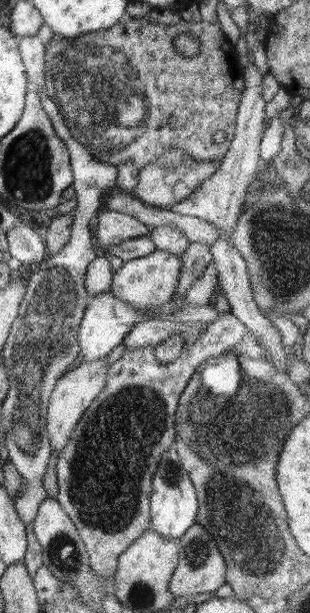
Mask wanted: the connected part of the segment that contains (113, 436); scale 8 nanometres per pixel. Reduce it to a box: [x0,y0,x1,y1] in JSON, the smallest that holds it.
[56,311,266,579]

